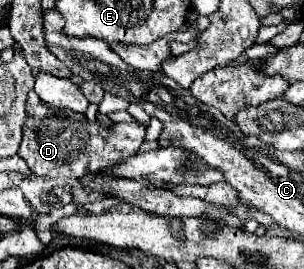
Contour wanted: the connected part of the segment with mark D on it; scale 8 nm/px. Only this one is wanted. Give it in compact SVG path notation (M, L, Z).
M35 92L27 96L27 120L23 124L23 140L19 146L19 156L27 162L29 170L39 176L67 176L83 178L99 172L127 156L139 152L145 140L145 126L141 124L113 124L109 128L101 126L97 120L87 120L85 114L71 116L63 110L53 110L45 106Z

